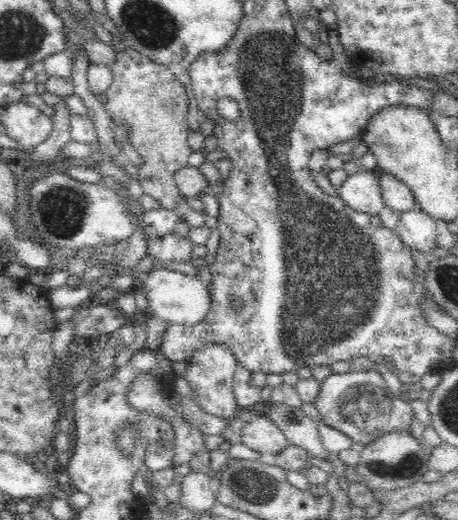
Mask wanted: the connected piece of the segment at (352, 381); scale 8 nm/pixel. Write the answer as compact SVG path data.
M385 366L372 370L333 373L320 383L320 393L314 406L319 411L320 423L344 432L354 445L368 445L392 431L410 433L414 410L401 391L402 383Z

